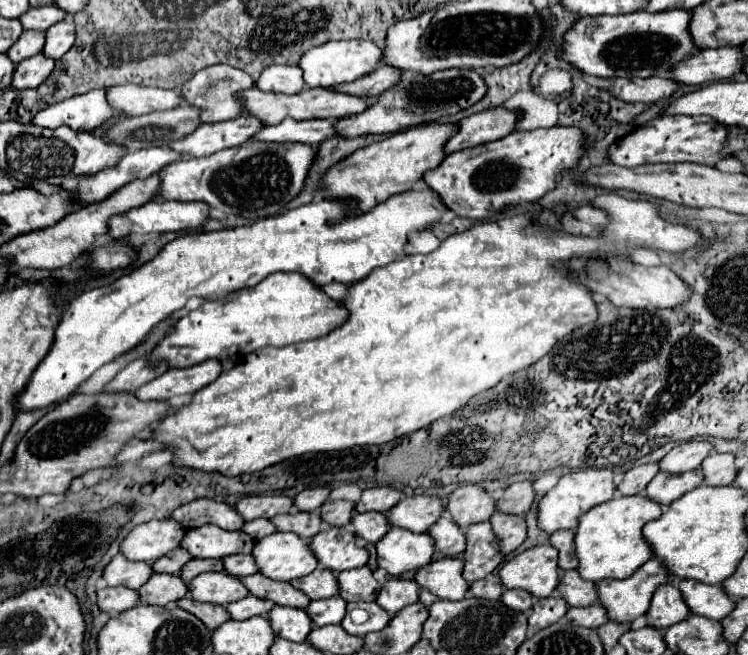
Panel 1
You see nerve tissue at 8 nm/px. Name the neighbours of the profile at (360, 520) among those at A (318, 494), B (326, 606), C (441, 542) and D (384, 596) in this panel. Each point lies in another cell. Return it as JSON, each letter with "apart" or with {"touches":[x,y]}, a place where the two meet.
{"A":"apart","B":"apart","C":"apart","D":"apart"}

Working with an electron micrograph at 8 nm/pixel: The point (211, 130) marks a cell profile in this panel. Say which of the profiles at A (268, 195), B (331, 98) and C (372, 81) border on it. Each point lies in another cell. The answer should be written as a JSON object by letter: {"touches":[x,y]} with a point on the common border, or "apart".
{"A":{"touches":[217,151]},"B":{"touches":[256,117]},"C":"apart"}

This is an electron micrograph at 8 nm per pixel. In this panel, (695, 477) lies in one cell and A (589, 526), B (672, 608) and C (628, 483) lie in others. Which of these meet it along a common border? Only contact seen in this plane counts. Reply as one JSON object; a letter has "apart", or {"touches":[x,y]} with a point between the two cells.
{"A":{"touches":[653,500]},"B":"apart","C":{"touches":[649,482]}}

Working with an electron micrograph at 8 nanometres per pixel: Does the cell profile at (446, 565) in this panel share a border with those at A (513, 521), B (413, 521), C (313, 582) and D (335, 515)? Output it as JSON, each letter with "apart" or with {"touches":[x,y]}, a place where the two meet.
{"A":"apart","B":"apart","C":"apart","D":"apart"}

